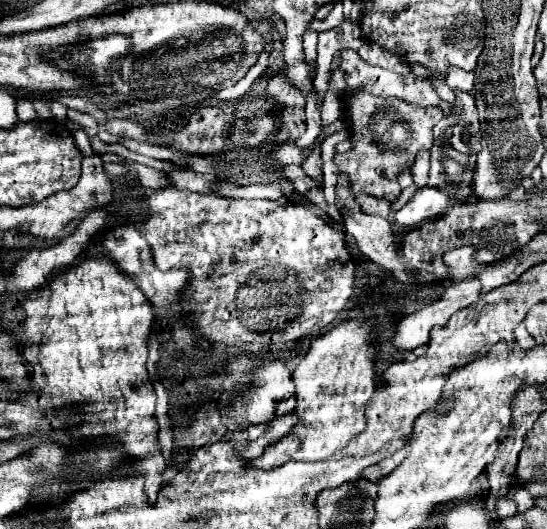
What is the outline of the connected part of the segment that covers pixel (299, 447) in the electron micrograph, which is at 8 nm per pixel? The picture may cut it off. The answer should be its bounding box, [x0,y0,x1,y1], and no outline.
[249,313,377,471]

